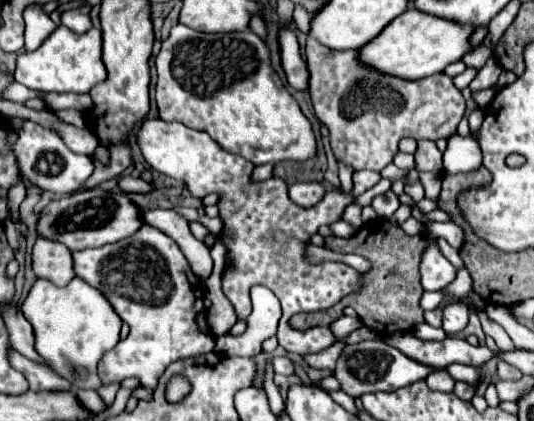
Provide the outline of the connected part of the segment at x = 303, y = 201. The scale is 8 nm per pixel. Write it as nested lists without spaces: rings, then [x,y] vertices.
[[[317,182],[293,184],[293,186],[289,188],[289,198],[291,198],[295,204],[303,206],[303,208],[309,208],[309,206],[317,204],[317,202],[323,198],[323,194],[325,194],[325,190],[323,190],[323,186],[317,184]]]

